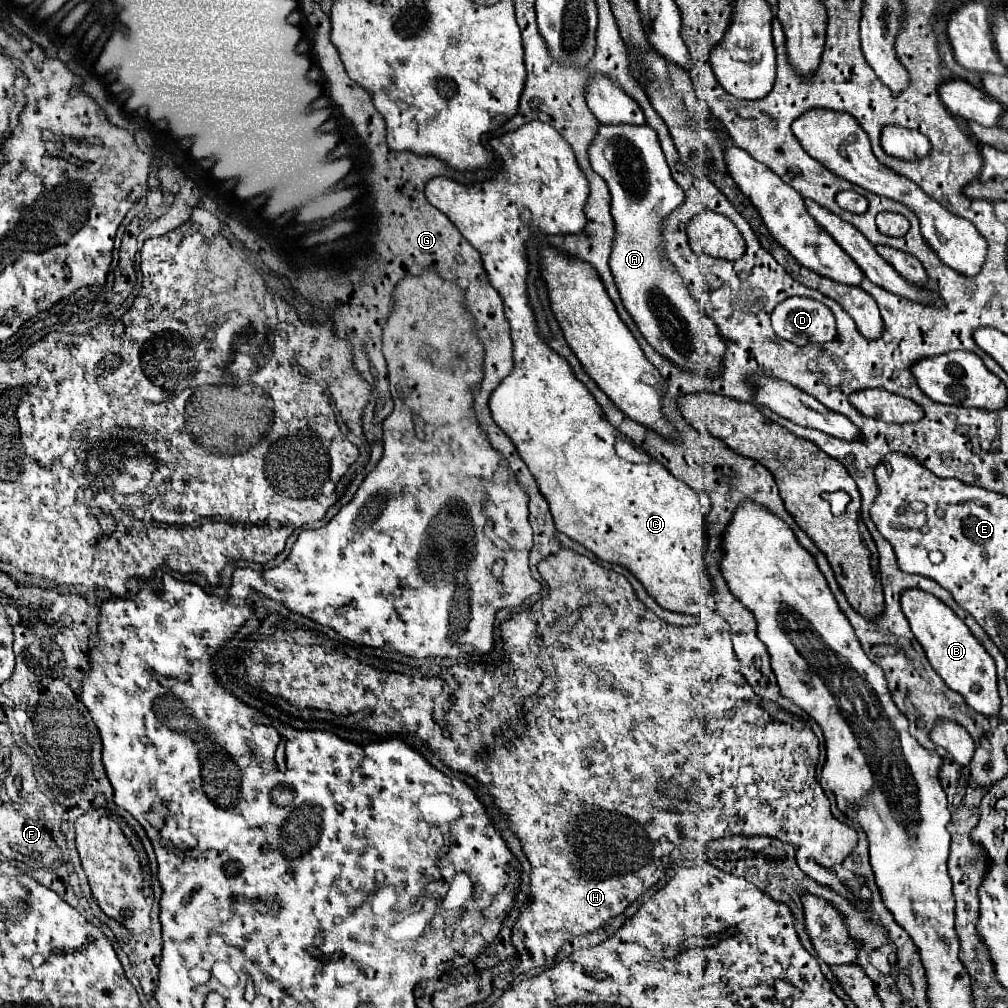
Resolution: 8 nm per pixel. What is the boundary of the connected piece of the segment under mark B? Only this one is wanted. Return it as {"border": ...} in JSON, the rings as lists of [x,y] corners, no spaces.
{"border":[[[906,589],[900,595],[900,603],[912,627],[912,633],[916,635],[918,643],[924,647],[928,661],[932,663],[936,673],[946,681],[946,685],[958,691],[974,711],[980,711],[988,717],[998,715],[1000,697],[998,697],[994,659],[986,653],[980,641],[970,633],[964,621],[956,617],[956,613],[950,607],[946,607],[938,597],[926,591]]]}

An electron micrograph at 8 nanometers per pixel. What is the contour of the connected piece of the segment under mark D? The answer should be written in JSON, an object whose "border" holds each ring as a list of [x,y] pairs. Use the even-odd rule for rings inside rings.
{"border":[[[790,297],[772,311],[772,329],[780,339],[794,345],[828,343],[836,339],[832,311],[806,297]]]}

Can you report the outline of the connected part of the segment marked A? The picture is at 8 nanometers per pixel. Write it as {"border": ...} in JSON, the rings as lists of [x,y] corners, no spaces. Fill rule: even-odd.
{"border":[[[626,123],[616,125],[598,125],[596,137],[592,139],[592,145],[588,147],[588,159],[592,169],[606,181],[610,195],[612,195],[612,217],[616,223],[616,241],[610,255],[610,269],[616,281],[616,287],[620,291],[620,297],[624,301],[626,311],[636,321],[640,333],[648,339],[648,343],[666,359],[680,365],[682,369],[696,369],[698,365],[706,365],[708,373],[712,377],[718,377],[722,371],[722,357],[726,351],[726,343],[718,335],[718,329],[710,317],[706,317],[696,301],[690,297],[690,291],[682,283],[680,275],[672,267],[672,263],[666,263],[666,257],[662,253],[662,221],[670,211],[674,211],[684,201],[684,191],[680,185],[672,179],[668,163],[664,159],[660,141],[656,131],[650,125],[642,127],[630,127]]]}

